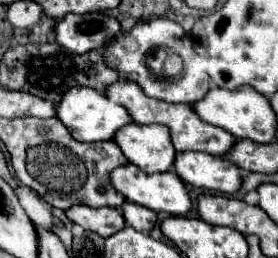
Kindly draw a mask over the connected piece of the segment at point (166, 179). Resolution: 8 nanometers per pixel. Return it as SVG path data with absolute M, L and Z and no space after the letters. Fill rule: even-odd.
M126 164L120 166L116 170L112 170L110 174L110 182L116 188L118 194L122 194L128 202L146 206L154 212L168 212L172 216L184 216L188 214L188 210L192 208L192 202L188 198L188 190L184 186L184 182L174 174L174 172L162 172L162 174L144 174L142 170L138 170L134 164Z

